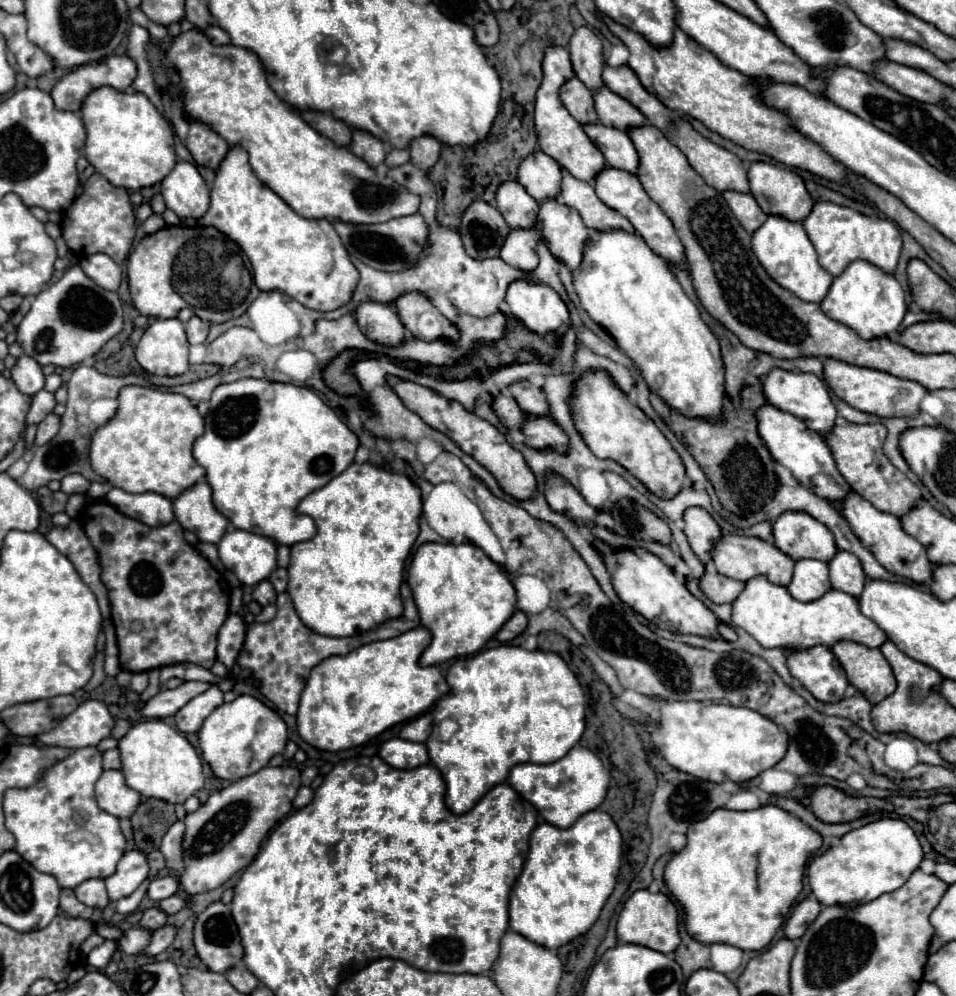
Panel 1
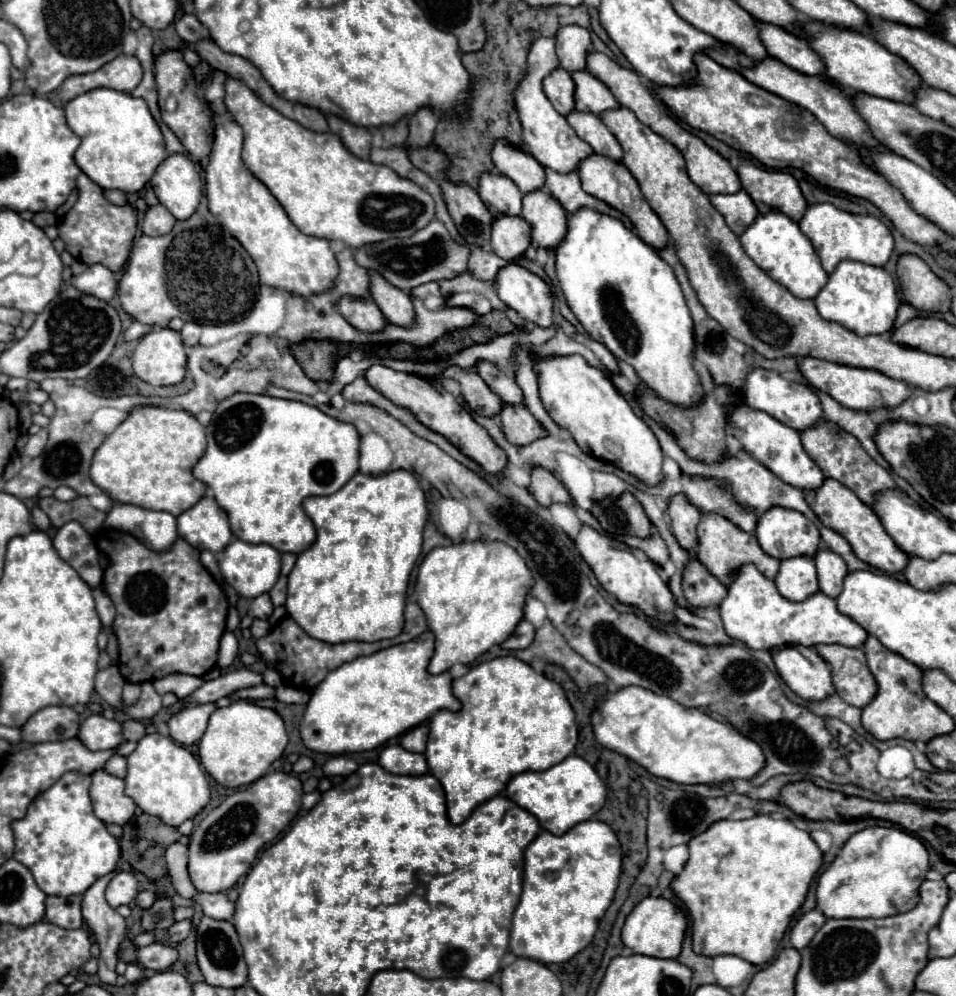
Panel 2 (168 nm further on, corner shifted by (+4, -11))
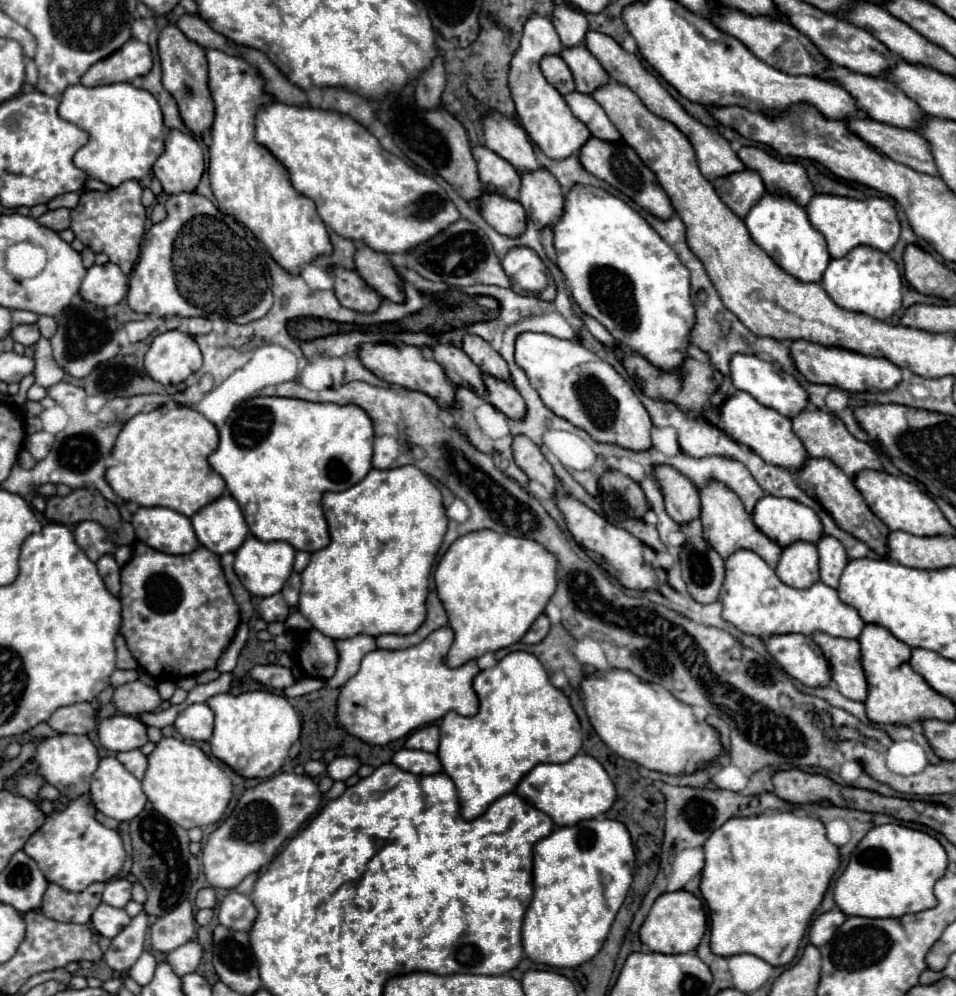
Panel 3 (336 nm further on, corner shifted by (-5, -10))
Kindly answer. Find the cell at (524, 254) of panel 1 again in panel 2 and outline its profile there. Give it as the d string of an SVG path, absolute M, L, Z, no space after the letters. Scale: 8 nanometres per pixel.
M500 215L492 221L492 251L502 259L520 257L530 245L530 225L522 217Z

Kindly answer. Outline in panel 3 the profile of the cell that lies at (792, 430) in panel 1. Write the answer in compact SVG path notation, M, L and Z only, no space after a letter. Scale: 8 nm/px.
M737 390L733 396L729 396L723 402L723 406L719 410L719 416L721 416L723 424L725 424L725 432L729 436L733 436L733 440L737 440L739 444L749 446L767 464L781 466L781 468L787 468L787 470L799 470L799 468L805 466L809 456L807 456L807 450L805 450L803 442L793 432L791 420L787 416L781 416L777 410L759 404L747 392Z

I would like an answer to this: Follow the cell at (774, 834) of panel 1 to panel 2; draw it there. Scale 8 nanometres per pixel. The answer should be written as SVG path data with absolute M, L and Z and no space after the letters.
M754 815L752 819L742 821L716 821L702 835L696 835L688 847L690 859L676 881L672 881L672 889L686 903L692 915L694 951L710 957L728 953L754 965L770 963L794 913L806 899L814 875L822 867L822 851L812 841L810 833L798 829L788 819Z

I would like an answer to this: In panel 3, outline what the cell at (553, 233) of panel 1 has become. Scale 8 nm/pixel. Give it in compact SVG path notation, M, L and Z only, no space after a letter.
M543 168L521 176L519 202L523 204L527 216L537 220L541 228L555 224L563 216L563 190L559 182L555 182L555 176L547 174Z

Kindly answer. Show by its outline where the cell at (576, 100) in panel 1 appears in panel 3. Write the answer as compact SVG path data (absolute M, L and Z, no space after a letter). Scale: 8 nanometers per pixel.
M547 56L541 60L541 72L547 78L547 82L561 94L567 96L575 92L575 82L569 66L561 56Z

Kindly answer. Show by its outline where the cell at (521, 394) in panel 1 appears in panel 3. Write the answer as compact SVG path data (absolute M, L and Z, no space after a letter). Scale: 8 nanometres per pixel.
M465 334L461 348L463 348L465 354L481 368L481 372L491 374L491 376L495 376L497 380L503 380L503 382L513 384L511 372L509 372L509 368L507 368L507 362L503 360L503 356L501 356L499 352L493 350L493 346L491 346L489 342L485 342L485 340L479 338L479 336Z

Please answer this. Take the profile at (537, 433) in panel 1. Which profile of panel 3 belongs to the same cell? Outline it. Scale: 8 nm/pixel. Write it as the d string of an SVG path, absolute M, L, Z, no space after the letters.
M487 374L483 378L485 378L487 390L489 390L487 402L493 404L497 410L501 410L507 418L523 420L527 414L527 408L525 408L521 394L511 384L507 384L503 380L497 380L497 378L487 376Z

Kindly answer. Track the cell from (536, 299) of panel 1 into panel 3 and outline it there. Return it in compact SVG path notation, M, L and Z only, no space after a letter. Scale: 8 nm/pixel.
M513 248L503 260L501 266L511 280L511 290L527 296L533 294L547 302L555 300L557 288L551 278L549 268L541 262L541 258L529 248Z

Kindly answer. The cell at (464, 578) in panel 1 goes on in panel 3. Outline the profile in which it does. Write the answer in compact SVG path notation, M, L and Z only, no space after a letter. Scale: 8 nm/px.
M479 530L457 538L435 568L437 596L449 618L449 626L455 632L453 646L447 654L447 666L459 668L469 660L475 660L487 652L507 648L523 638L535 618L545 610L551 594L555 592L555 558L529 538L517 538L511 534L499 534L493 530Z

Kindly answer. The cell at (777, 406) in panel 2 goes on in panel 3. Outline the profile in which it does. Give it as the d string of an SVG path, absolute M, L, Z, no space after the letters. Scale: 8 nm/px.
M735 354L735 358L731 360L731 380L733 380L733 384L735 384L737 390L743 390L743 392L751 394L757 402L761 402L763 406L769 406L769 408L777 410L779 414L783 414L787 418L795 418L809 404L807 390L791 374L783 372L781 368L777 368L771 362L765 362L759 356Z

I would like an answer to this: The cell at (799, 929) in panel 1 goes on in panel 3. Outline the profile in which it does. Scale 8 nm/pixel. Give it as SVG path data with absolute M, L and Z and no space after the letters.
M837 908L837 910L829 910L829 912L823 912L815 918L815 922L811 924L809 928L809 942L813 946L823 946L831 940L831 936L835 934L835 930L845 922L845 914Z

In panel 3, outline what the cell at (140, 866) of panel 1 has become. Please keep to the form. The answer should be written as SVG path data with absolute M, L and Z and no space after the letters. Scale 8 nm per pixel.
M127 878L109 880L105 884L103 902L109 906L115 906L115 908L125 908L125 904L131 900L131 888L133 888L133 884Z

